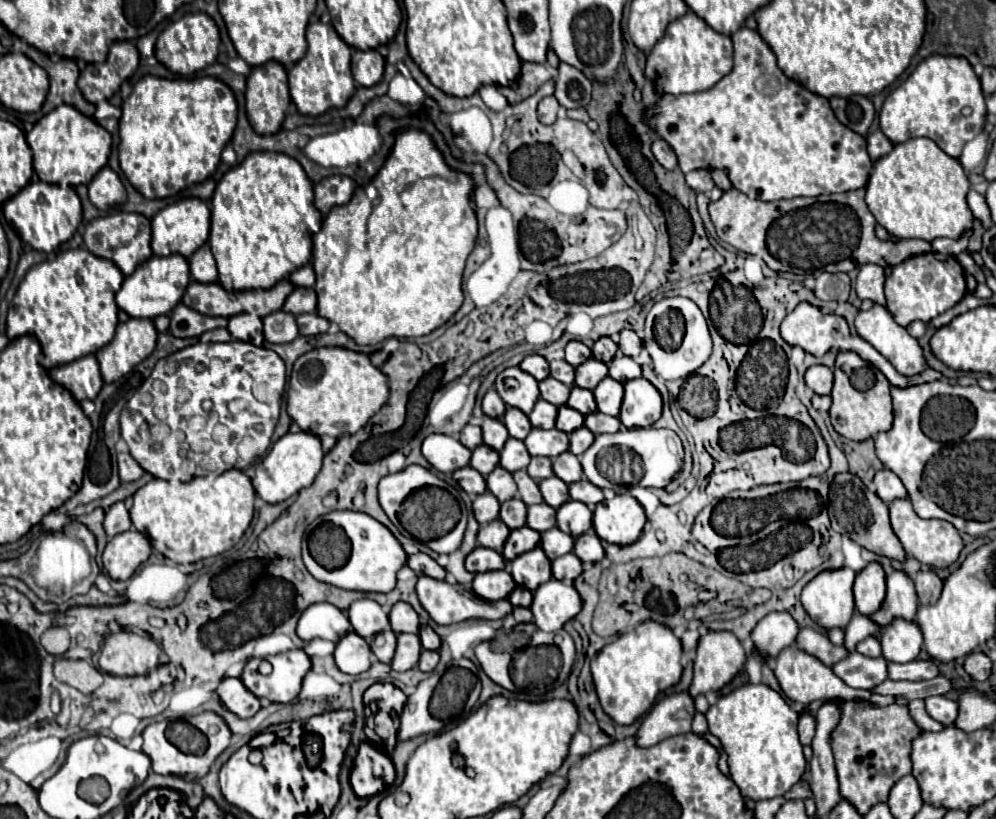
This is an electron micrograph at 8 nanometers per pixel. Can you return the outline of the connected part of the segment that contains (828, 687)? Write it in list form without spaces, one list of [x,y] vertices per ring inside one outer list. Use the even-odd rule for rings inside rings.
[[[797,645],[785,647],[777,659],[775,659],[775,675],[779,679],[779,685],[783,689],[783,693],[797,701],[797,703],[811,703],[811,701],[821,701],[821,699],[841,699],[841,701],[869,701],[871,699],[871,691],[865,689],[853,689],[847,683],[843,683],[843,679],[839,679],[831,667],[827,667],[825,663],[821,663],[817,657],[809,655],[807,651],[799,649]]]

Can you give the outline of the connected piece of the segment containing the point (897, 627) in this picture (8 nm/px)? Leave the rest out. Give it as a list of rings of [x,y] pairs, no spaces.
[[[893,619],[891,625],[883,629],[881,645],[883,645],[883,657],[887,661],[909,663],[917,659],[921,651],[923,633],[915,621]]]

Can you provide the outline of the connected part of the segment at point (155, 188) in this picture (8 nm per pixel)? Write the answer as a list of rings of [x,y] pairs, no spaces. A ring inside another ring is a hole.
[[[145,75],[141,77],[135,87],[133,87],[133,93],[123,101],[121,105],[123,109],[123,115],[119,119],[119,135],[121,135],[121,143],[119,143],[119,161],[121,161],[121,171],[125,173],[125,177],[129,179],[129,183],[147,199],[161,199],[161,197],[169,197],[169,195],[175,195],[179,193],[185,185],[193,185],[193,183],[201,183],[205,181],[219,165],[221,161],[221,151],[223,147],[231,141],[231,135],[235,131],[235,123],[237,123],[237,99],[233,95],[233,91],[217,77],[193,77],[193,79],[161,79],[161,77],[155,77],[155,75]]]

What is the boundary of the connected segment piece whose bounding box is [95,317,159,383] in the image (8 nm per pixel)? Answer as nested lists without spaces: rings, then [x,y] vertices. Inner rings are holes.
[[[127,319],[117,325],[111,343],[97,351],[101,375],[105,383],[113,383],[127,375],[135,365],[147,359],[157,345],[157,329],[151,319]]]

